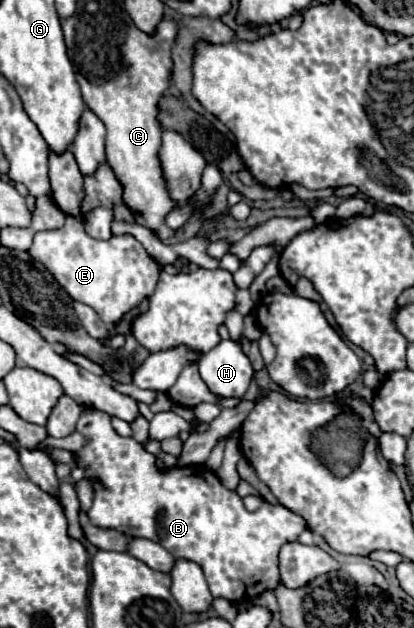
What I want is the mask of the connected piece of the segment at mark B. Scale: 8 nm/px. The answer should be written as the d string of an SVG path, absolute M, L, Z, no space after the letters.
M84 408L76 430L88 438L88 444L78 452L54 450L54 458L58 462L78 460L80 466L86 466L86 478L96 478L96 498L92 508L88 510L88 518L94 526L114 528L134 538L148 538L164 546L176 560L192 560L196 562L210 586L214 598L226 598L228 602L254 602L262 592L276 590L280 584L278 578L278 550L286 542L296 542L300 532L306 528L304 518L286 510L282 504L268 504L262 500L262 506L256 512L248 512L244 508L242 498L222 486L216 474L212 474L206 466L174 466L170 470L156 468L156 456L148 454L134 438L122 438L110 424L110 416L106 412Z

